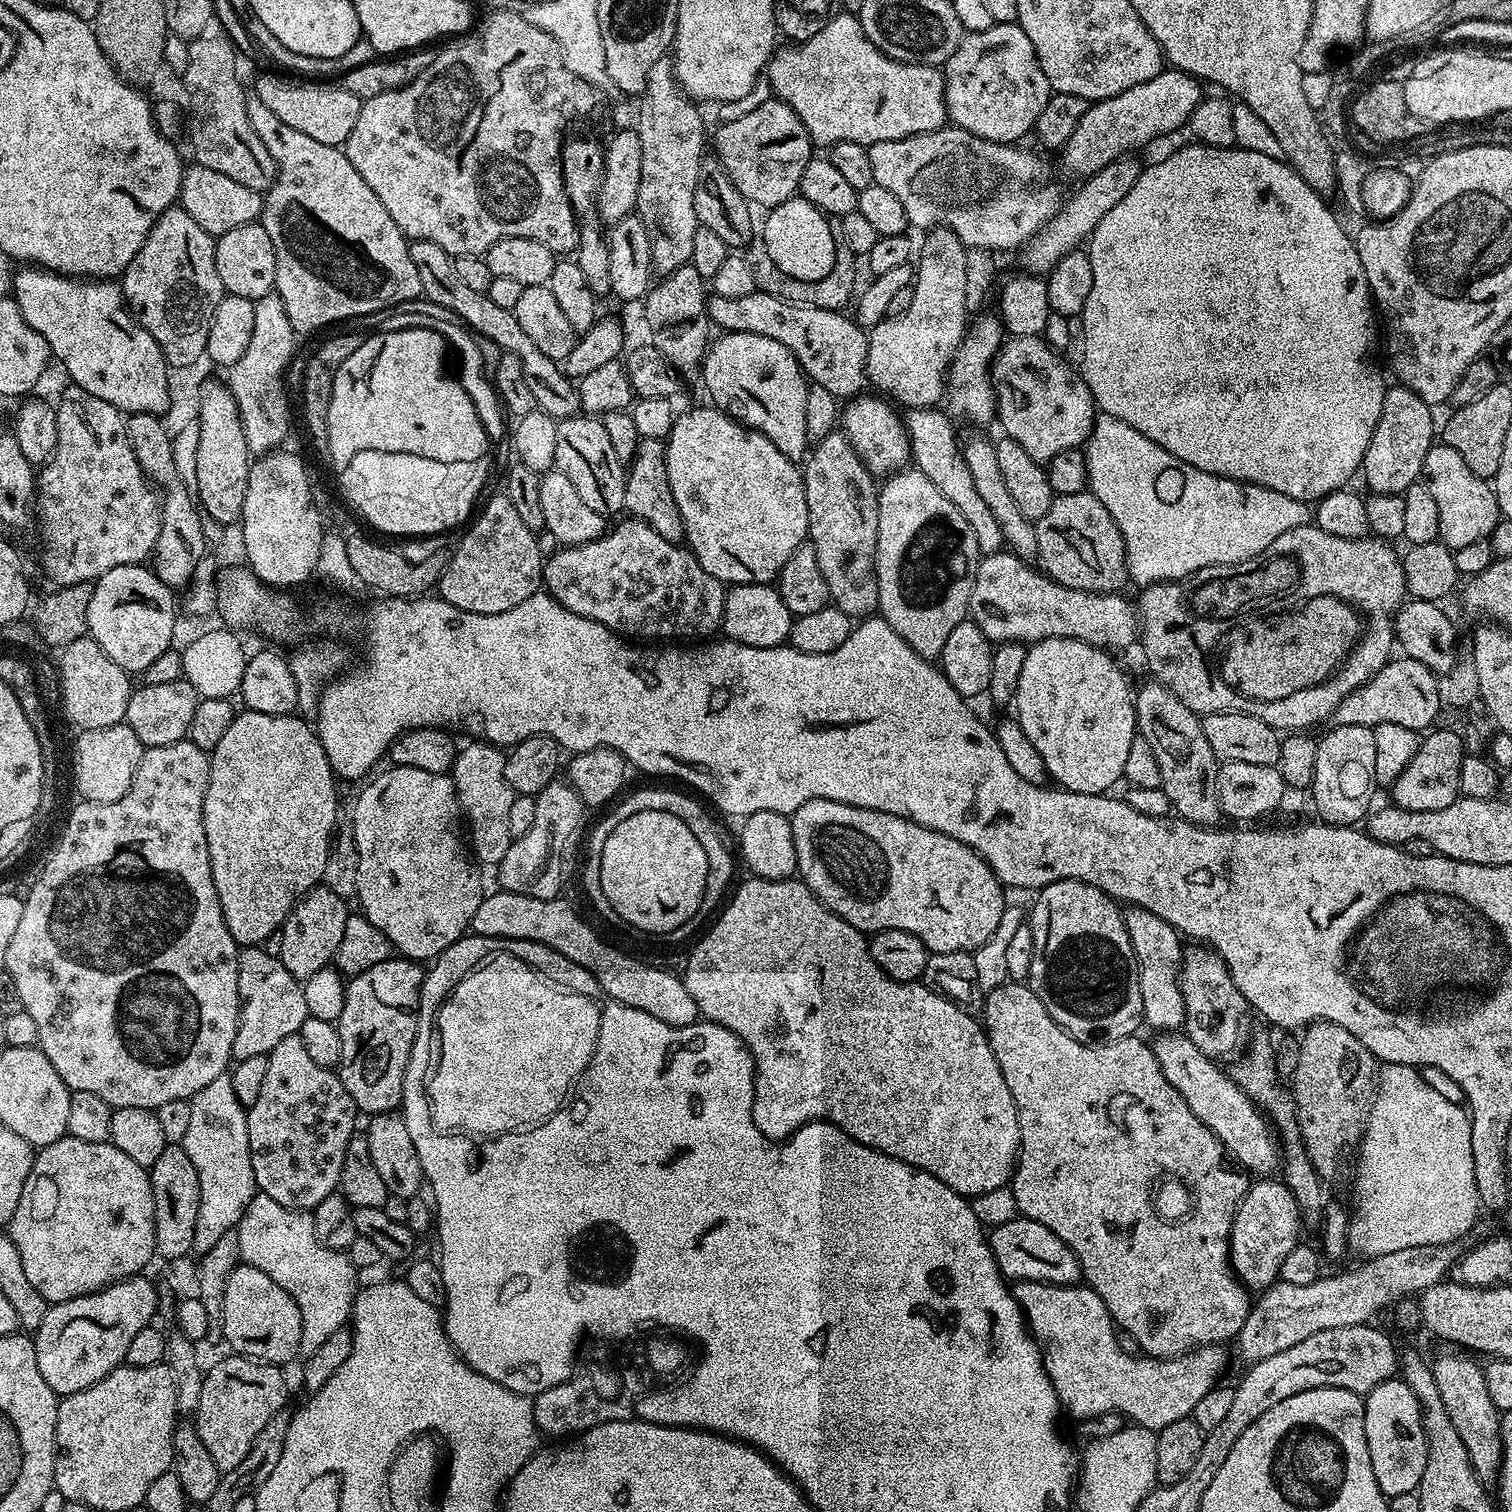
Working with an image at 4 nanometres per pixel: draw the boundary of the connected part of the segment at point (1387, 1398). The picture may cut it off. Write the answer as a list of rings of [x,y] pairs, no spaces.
[[[1393,1378],[1379,1384],[1373,1392],[1367,1393],[1363,1401],[1366,1446],[1370,1450],[1370,1466],[1374,1466],[1374,1478],[1378,1486],[1388,1498],[1407,1492],[1416,1492],[1420,1487],[1422,1470],[1426,1470],[1428,1435],[1424,1432],[1422,1409],[1414,1390],[1403,1378]]]

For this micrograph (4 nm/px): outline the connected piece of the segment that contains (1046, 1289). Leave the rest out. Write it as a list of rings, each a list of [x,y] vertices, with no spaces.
[[[1021,1280],[1012,1288],[1012,1297],[1024,1312],[1028,1331],[1035,1336],[1044,1354],[1044,1368],[1048,1371],[1050,1382],[1060,1399],[1061,1409],[1077,1416],[1081,1422],[1087,1422],[1107,1412],[1118,1412],[1133,1425],[1158,1434],[1173,1422],[1189,1419],[1199,1400],[1221,1383],[1220,1375],[1228,1364],[1228,1352],[1224,1349],[1227,1347],[1223,1343],[1204,1344],[1190,1352],[1183,1352],[1180,1356],[1167,1358],[1126,1354],[1126,1350],[1118,1346],[1112,1316],[1106,1310],[1102,1298],[1098,1298],[1094,1289],[1087,1286]]]

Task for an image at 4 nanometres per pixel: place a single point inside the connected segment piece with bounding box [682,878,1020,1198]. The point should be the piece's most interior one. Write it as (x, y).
(898, 1067)

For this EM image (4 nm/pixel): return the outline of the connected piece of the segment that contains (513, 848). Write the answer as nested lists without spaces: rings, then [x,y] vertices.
[[[557,778],[536,796],[534,823],[526,834],[513,839],[506,858],[498,866],[499,887],[505,892],[526,894],[530,898],[557,899],[561,895],[560,883],[564,880],[564,851],[572,840],[572,835],[580,828],[580,819],[586,813],[586,806],[572,785]]]

